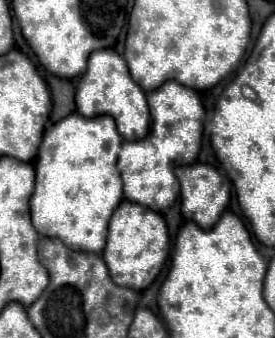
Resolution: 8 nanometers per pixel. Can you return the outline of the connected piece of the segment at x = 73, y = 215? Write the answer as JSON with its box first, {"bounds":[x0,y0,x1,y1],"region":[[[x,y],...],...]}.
{"bounds":[31,112,137,252],"region":[[[73,112],[73,114],[69,114],[69,116],[65,116],[63,120],[59,120],[57,124],[53,124],[53,128],[49,128],[47,132],[45,132],[45,136],[43,136],[43,142],[41,142],[41,148],[39,148],[39,156],[37,156],[37,162],[35,162],[35,172],[37,172],[37,178],[35,178],[35,192],[33,192],[33,196],[31,196],[31,218],[33,218],[33,226],[35,226],[35,230],[41,234],[41,236],[51,236],[51,238],[59,238],[59,240],[63,240],[65,244],[69,244],[69,248],[71,250],[77,250],[77,252],[101,252],[103,248],[105,248],[105,238],[107,238],[107,224],[109,224],[109,218],[111,218],[111,212],[121,204],[122,201],[127,200],[125,198],[125,194],[123,194],[123,178],[121,178],[121,172],[119,172],[119,154],[121,154],[121,146],[123,146],[123,142],[137,142],[137,141],[126,141],[121,136],[119,136],[119,132],[117,132],[117,128],[115,128],[115,120],[111,118],[111,116],[95,116],[95,118],[85,118],[85,116],[79,116],[79,112]]]}

